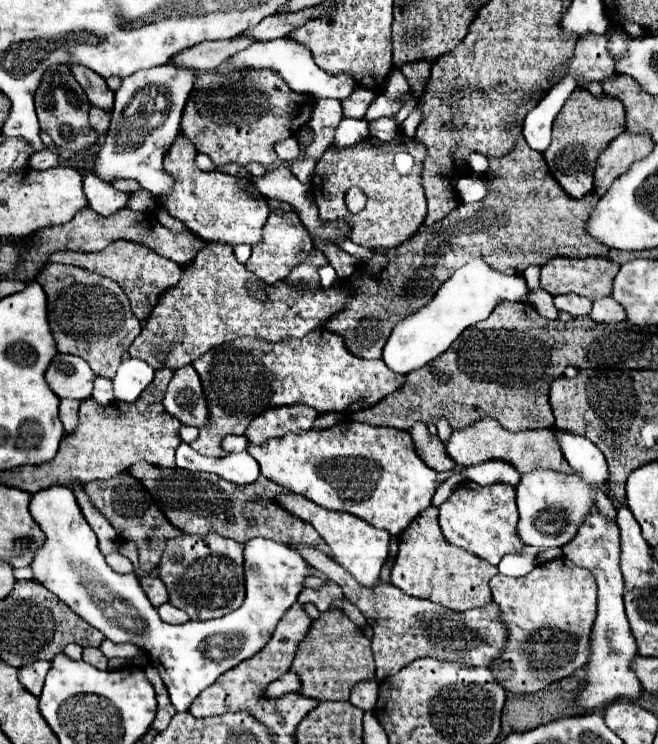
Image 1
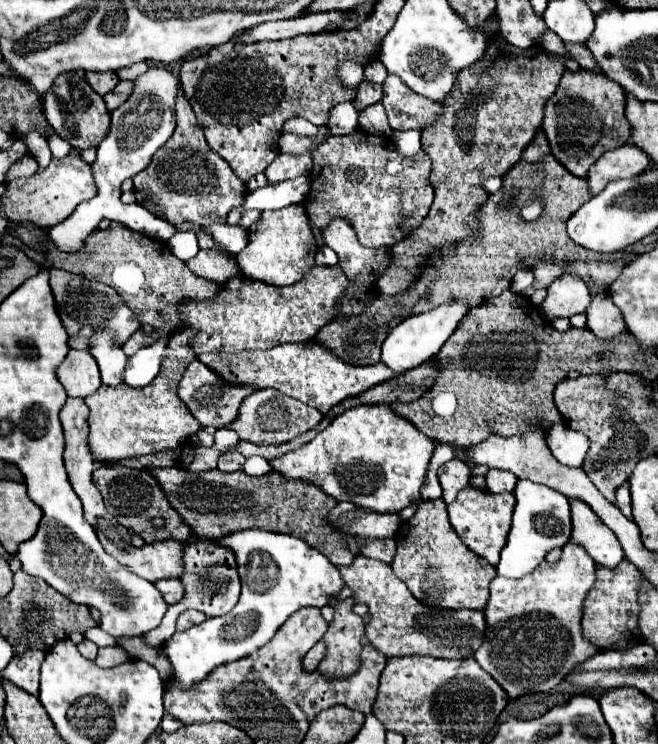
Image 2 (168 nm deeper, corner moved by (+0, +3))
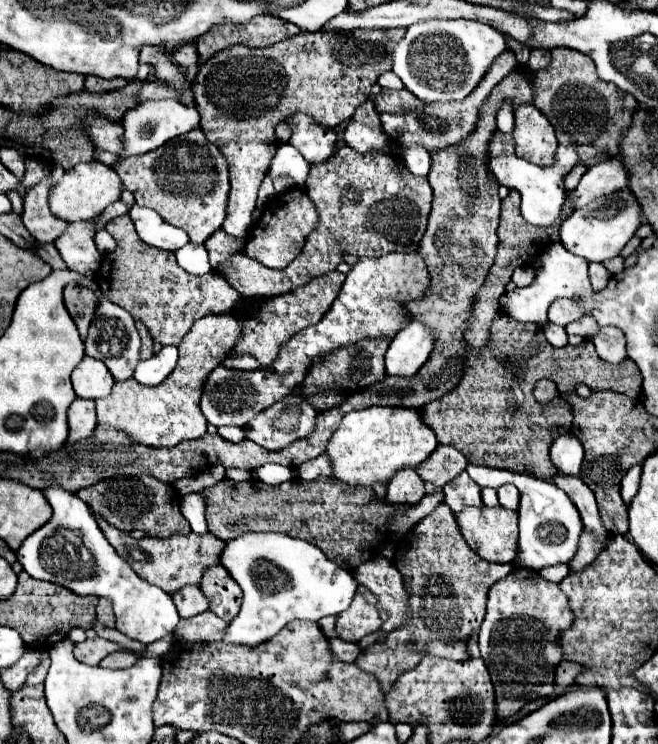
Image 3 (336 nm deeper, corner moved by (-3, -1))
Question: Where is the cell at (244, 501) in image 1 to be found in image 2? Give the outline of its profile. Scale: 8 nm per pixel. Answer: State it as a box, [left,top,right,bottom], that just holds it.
[149,465,355,567]

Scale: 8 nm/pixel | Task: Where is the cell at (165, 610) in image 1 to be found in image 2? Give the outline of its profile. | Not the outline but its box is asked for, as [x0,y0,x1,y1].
[177,611,207,631]

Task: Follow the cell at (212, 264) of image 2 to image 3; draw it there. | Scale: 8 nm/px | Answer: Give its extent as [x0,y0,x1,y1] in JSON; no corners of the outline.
[220,145,432,299]

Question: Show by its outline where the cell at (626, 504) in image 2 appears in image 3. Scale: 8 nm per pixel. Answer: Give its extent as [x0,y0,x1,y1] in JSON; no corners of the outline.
[622,465,642,505]

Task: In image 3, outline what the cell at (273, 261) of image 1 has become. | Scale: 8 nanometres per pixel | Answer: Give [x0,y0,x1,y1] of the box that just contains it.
[244,187,318,269]

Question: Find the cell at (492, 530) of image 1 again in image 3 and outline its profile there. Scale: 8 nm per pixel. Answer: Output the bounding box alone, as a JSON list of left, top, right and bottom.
[458,507,518,563]

